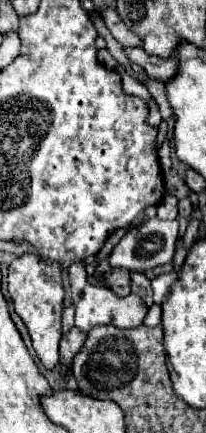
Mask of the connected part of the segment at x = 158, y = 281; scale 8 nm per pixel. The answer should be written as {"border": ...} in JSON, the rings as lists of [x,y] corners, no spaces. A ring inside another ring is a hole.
{"border":[[[164,273],[164,275],[158,275],[156,279],[152,279],[154,303],[162,303],[168,297],[168,293],[170,293],[172,285],[176,283],[176,279],[178,279],[178,273]]]}

